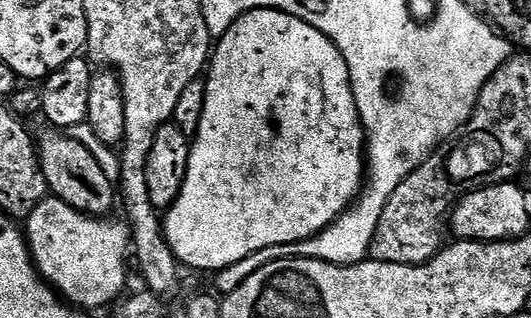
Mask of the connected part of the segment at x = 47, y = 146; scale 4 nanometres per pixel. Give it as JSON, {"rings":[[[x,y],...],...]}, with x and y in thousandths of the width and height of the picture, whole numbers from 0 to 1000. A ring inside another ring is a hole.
{"rings":[[[90,412],[72,431],[72,491],[75,535],[90,579],[96,616],[132,638],[149,670],[166,670],[171,682],[200,682],[222,645],[222,594],[207,563],[200,563],[200,538],[185,525],[185,500],[141,443],[126,415]]]}

